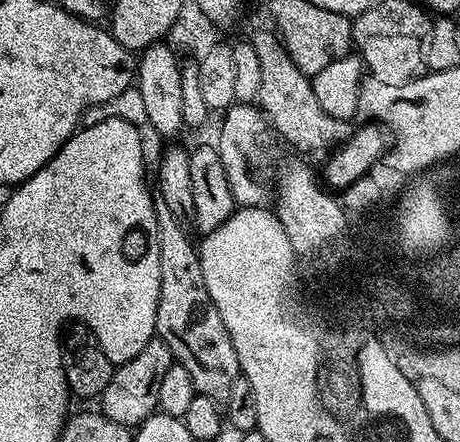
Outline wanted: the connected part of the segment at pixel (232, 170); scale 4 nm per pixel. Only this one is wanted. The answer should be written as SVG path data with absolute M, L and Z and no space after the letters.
M236 103L227 110L228 125L221 127L220 141L218 140L220 158L226 167L226 179L230 179L230 191L240 207L264 207L270 201L268 160L272 157L270 141L274 138L274 133L268 124L268 118L255 104L252 105Z

